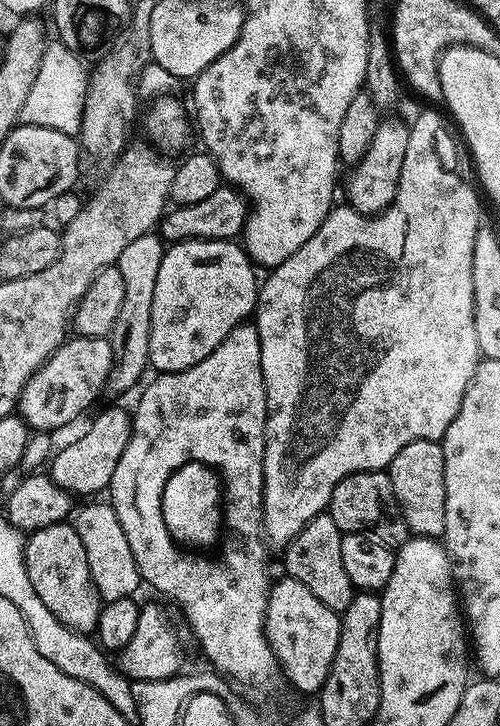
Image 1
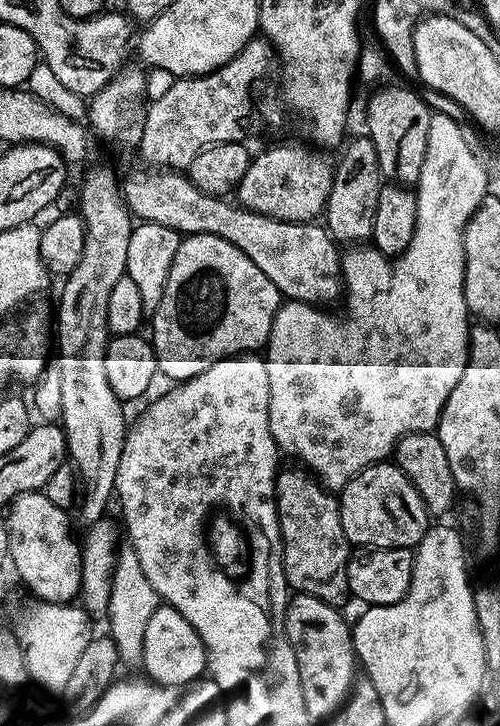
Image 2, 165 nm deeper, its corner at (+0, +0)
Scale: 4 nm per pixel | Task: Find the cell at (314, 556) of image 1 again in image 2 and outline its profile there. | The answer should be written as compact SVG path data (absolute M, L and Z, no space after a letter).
M295 467L276 474L276 517L284 546L284 577L293 593L344 606L350 600L346 578L350 545L342 530L339 499L303 467Z

